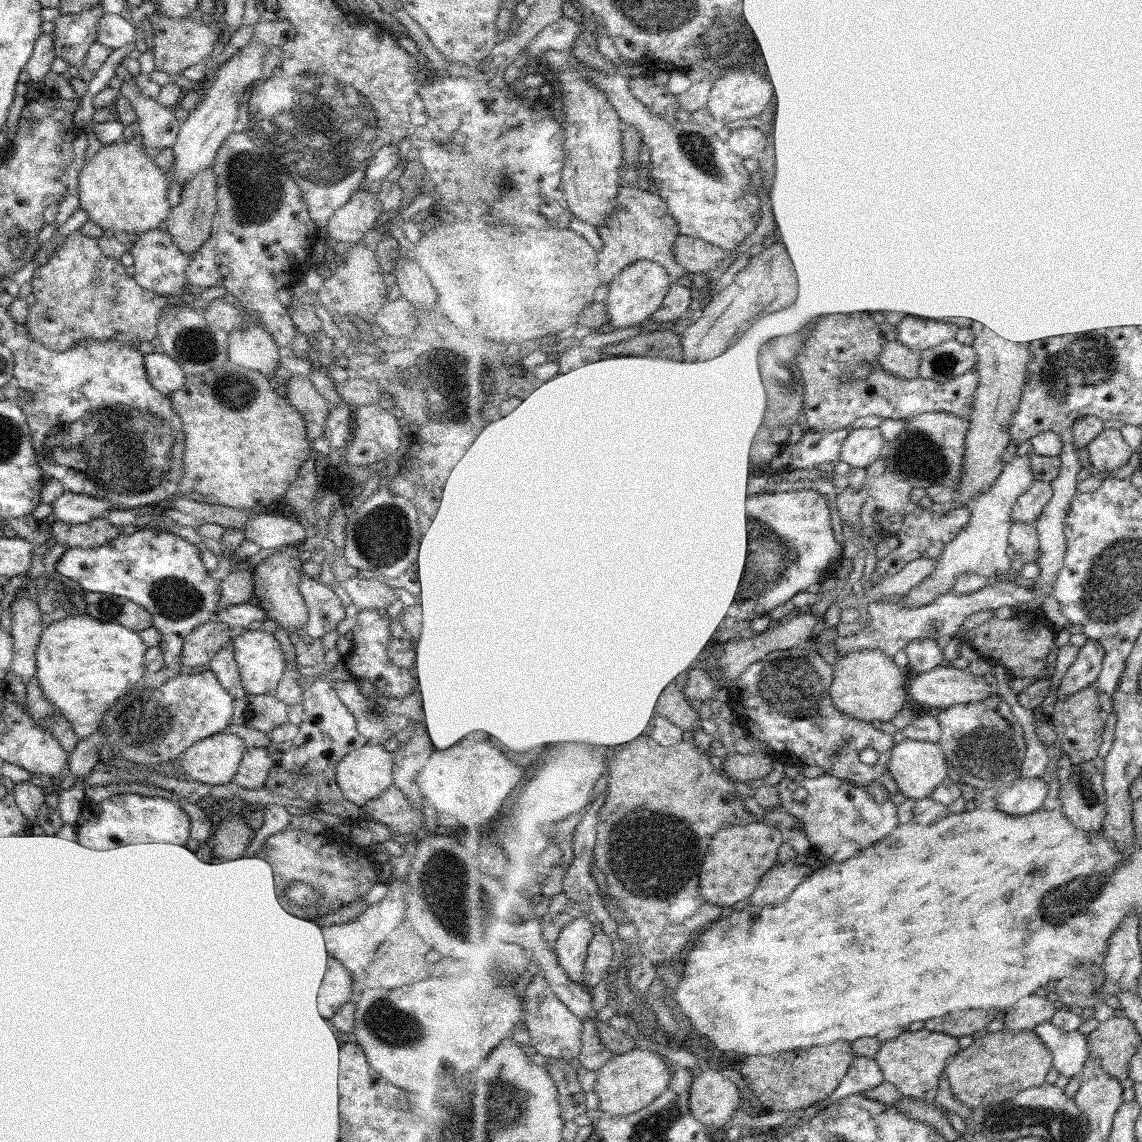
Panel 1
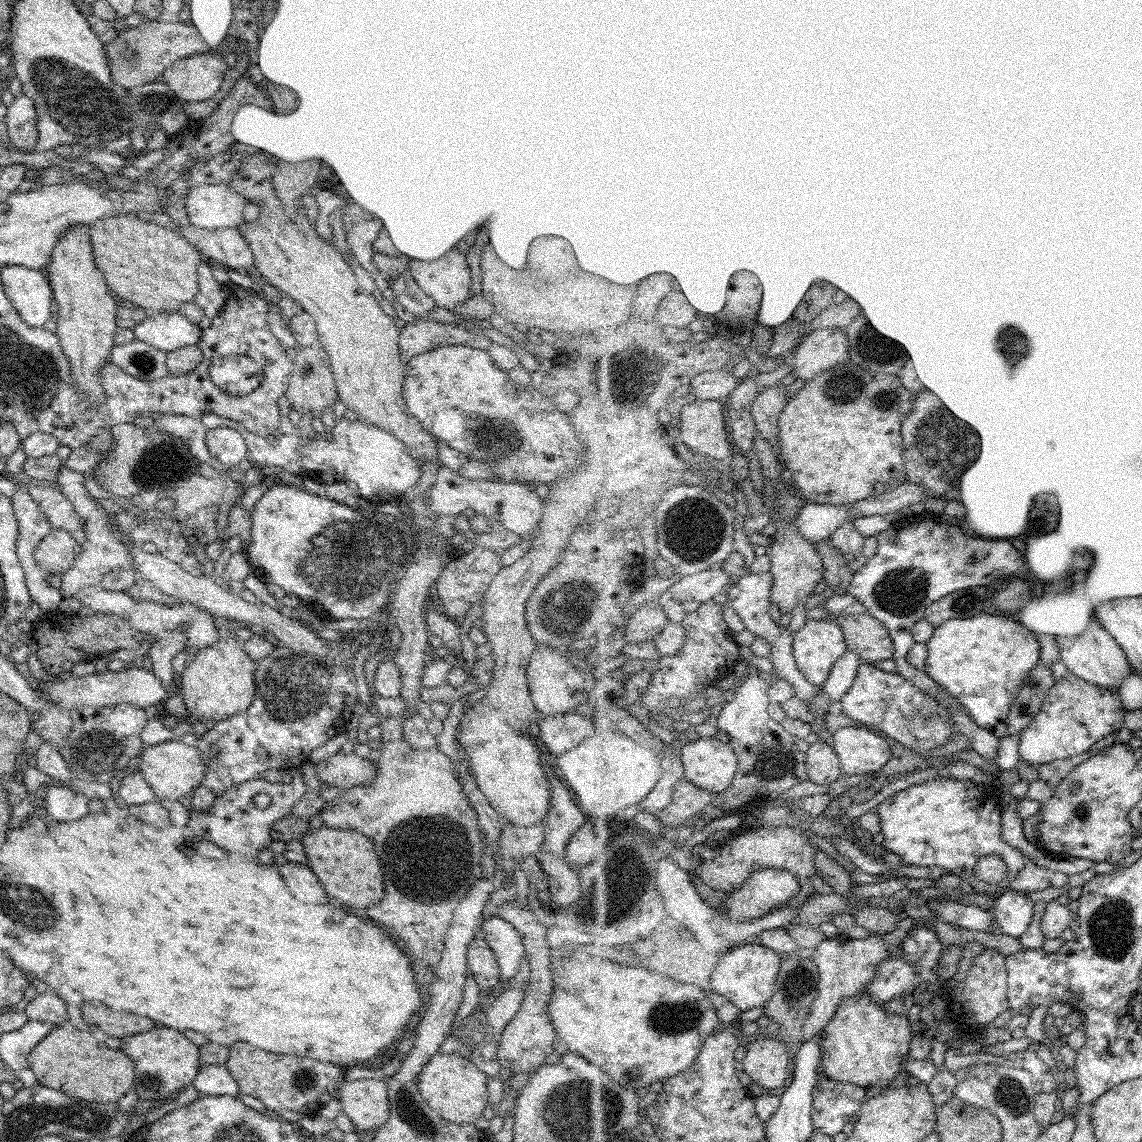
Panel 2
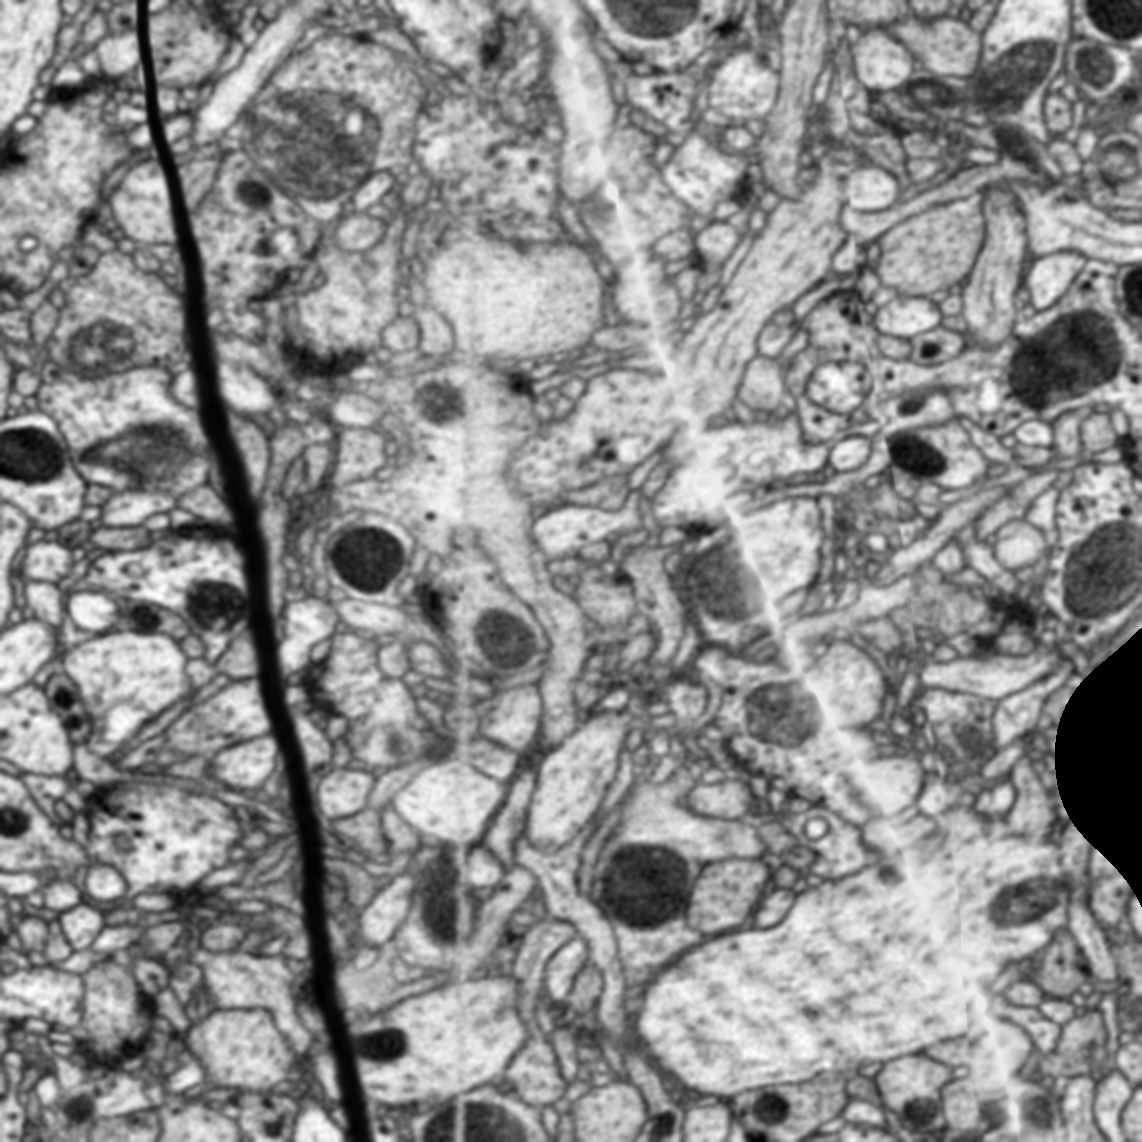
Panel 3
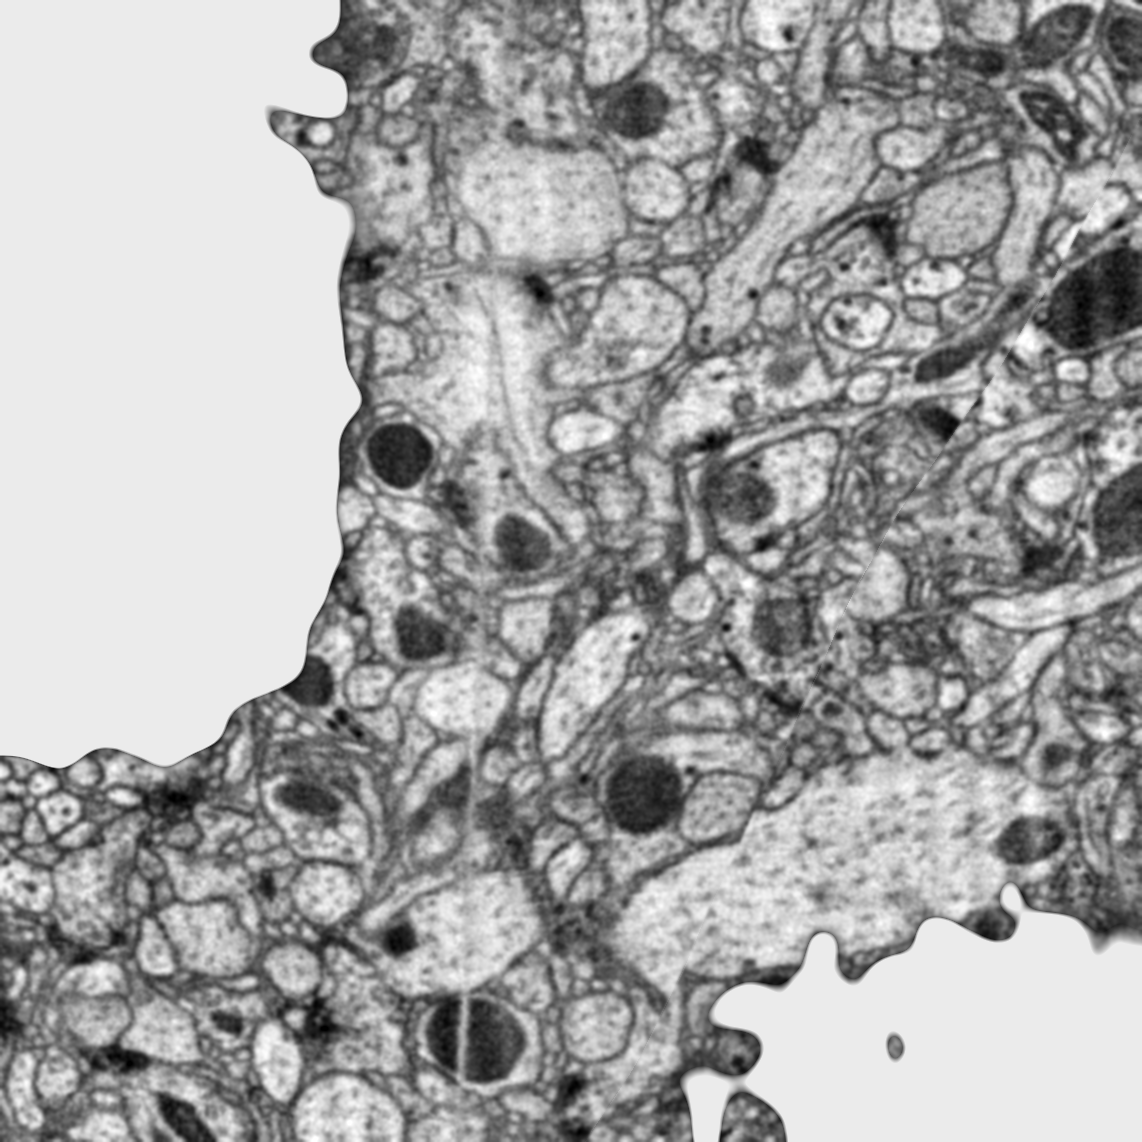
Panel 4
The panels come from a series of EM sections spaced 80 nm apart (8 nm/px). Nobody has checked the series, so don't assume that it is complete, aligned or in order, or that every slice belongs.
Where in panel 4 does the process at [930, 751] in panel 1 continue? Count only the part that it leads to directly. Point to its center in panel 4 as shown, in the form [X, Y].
[907, 692]

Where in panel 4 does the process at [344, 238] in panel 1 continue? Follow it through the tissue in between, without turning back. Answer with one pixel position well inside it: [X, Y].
[396, 131]

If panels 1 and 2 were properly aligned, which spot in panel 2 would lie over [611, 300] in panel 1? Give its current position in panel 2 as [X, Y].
[468, 288]

